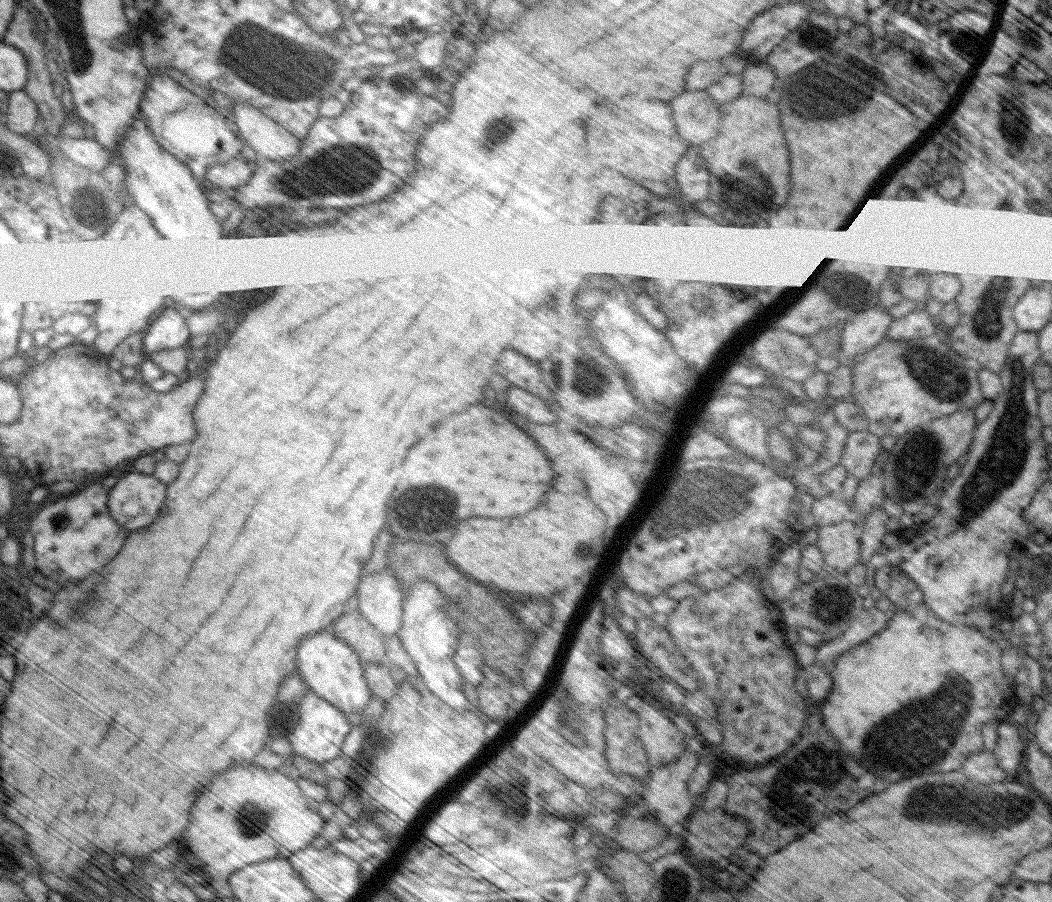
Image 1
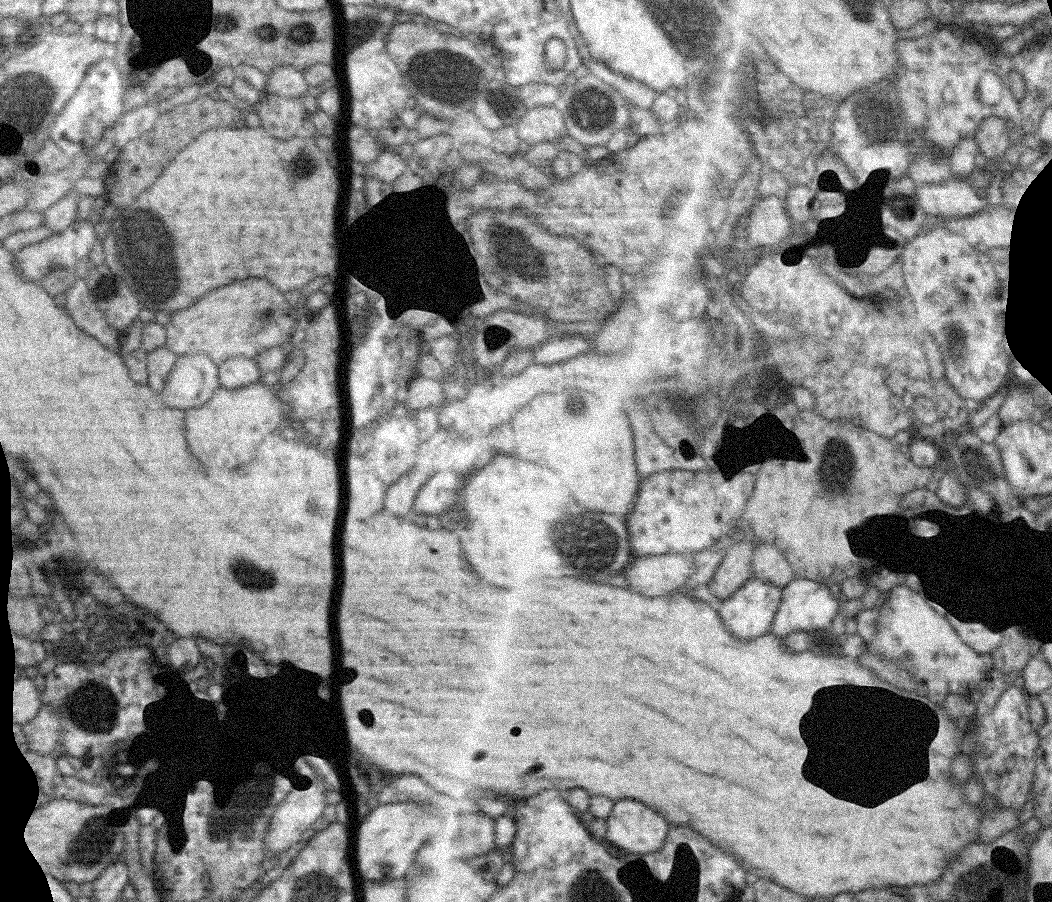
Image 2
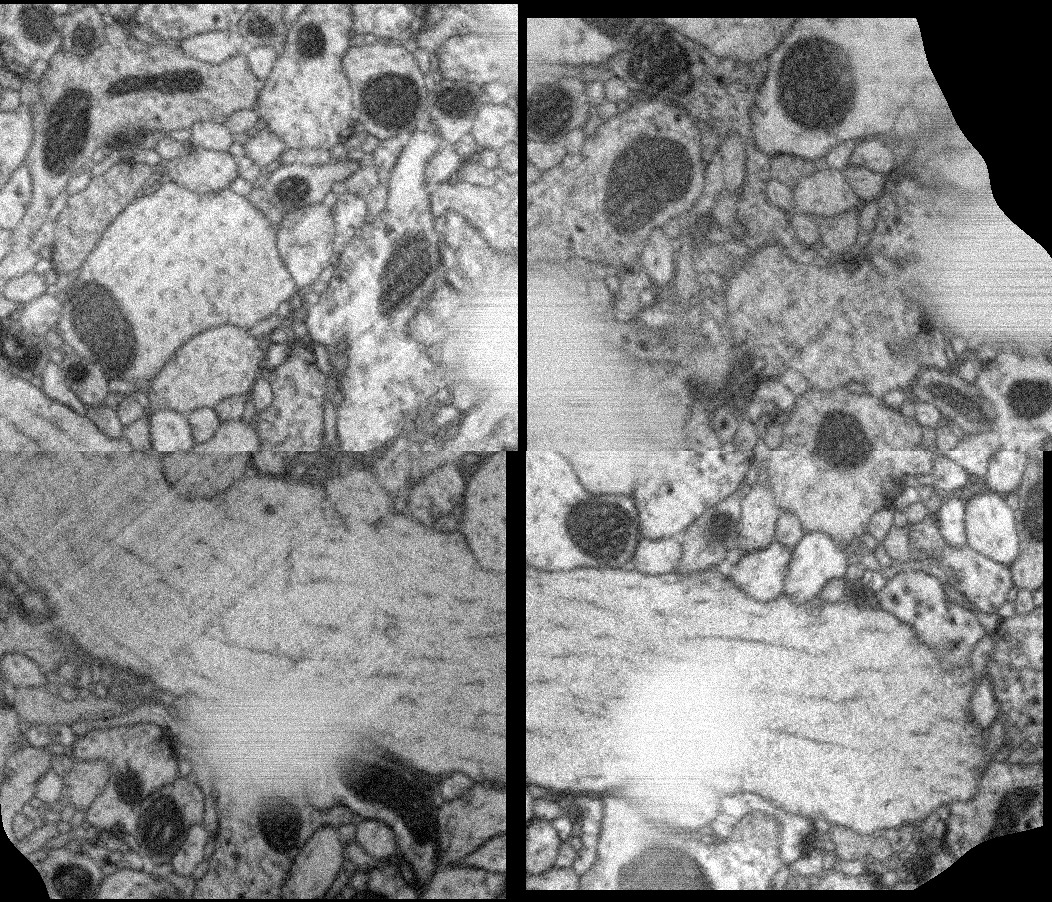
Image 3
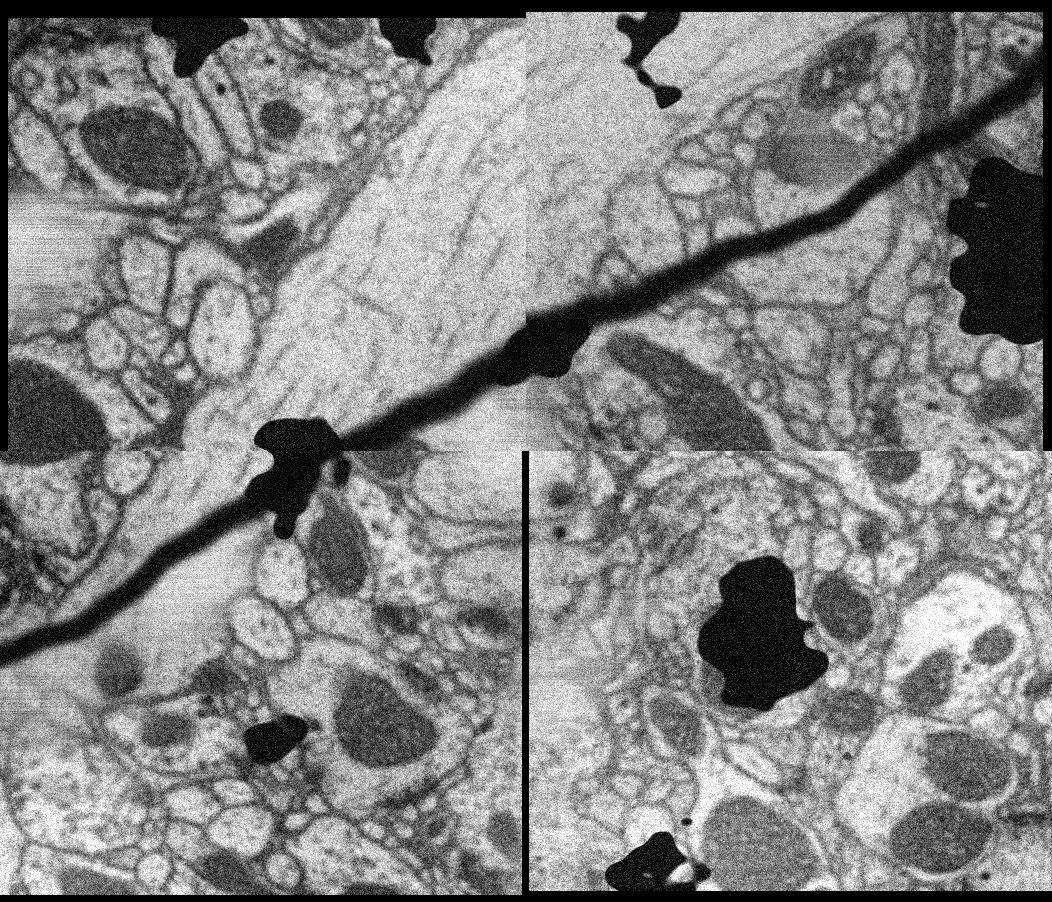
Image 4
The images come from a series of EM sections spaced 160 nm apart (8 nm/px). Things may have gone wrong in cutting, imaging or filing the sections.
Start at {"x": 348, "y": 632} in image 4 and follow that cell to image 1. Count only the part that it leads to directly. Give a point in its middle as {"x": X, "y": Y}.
{"x": 365, "y": 643}

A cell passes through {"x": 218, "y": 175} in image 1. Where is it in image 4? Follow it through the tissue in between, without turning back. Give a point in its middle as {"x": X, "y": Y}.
{"x": 235, "y": 203}

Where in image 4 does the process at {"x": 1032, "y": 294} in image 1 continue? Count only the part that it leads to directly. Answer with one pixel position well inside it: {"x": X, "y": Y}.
{"x": 1003, "y": 359}

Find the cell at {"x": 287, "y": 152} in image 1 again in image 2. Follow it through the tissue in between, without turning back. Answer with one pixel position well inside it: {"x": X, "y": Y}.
{"x": 300, "y": 811}

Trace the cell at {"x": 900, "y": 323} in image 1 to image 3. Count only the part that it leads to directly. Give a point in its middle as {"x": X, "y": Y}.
{"x": 263, "y": 147}

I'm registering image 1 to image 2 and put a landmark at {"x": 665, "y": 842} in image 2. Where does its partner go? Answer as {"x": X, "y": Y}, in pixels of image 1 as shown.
{"x": 110, "y": 518}

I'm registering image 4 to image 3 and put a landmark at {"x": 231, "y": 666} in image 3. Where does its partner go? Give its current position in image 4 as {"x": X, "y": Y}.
{"x": 455, "y": 146}

